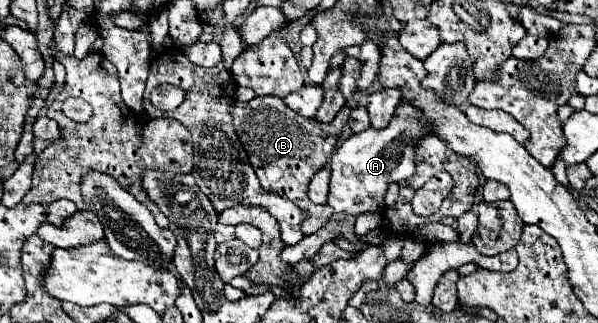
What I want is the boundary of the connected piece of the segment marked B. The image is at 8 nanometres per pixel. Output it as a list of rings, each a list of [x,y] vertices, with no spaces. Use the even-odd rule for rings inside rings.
[[[255,97],[247,103],[235,101],[231,107],[233,127],[237,131],[237,137],[241,139],[241,145],[249,153],[249,163],[253,165],[261,187],[297,203],[303,211],[309,213],[309,217],[301,225],[305,235],[311,235],[325,227],[325,223],[333,215],[333,209],[329,209],[327,205],[315,205],[307,199],[307,185],[311,177],[327,165],[327,159],[335,149],[341,127],[343,123],[347,123],[349,113],[351,111],[343,107],[333,123],[321,125],[315,119],[297,115],[283,103],[283,99],[277,97]]]

